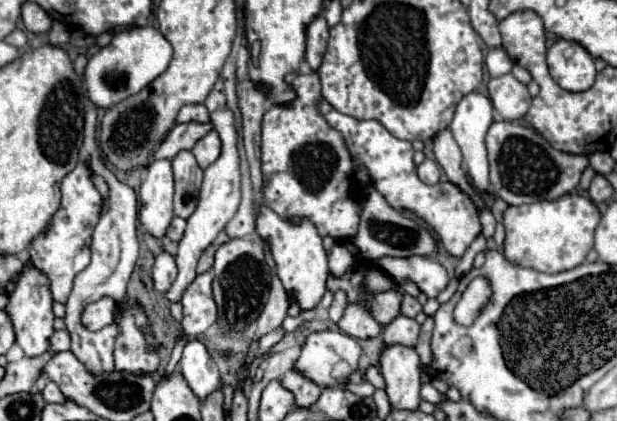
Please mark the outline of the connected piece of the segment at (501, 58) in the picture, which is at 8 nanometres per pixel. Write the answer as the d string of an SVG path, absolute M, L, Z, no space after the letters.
M493 48L493 50L489 50L489 54L485 58L485 66L487 66L487 70L489 70L491 76L503 76L503 74L511 72L513 62L505 54L503 48Z

